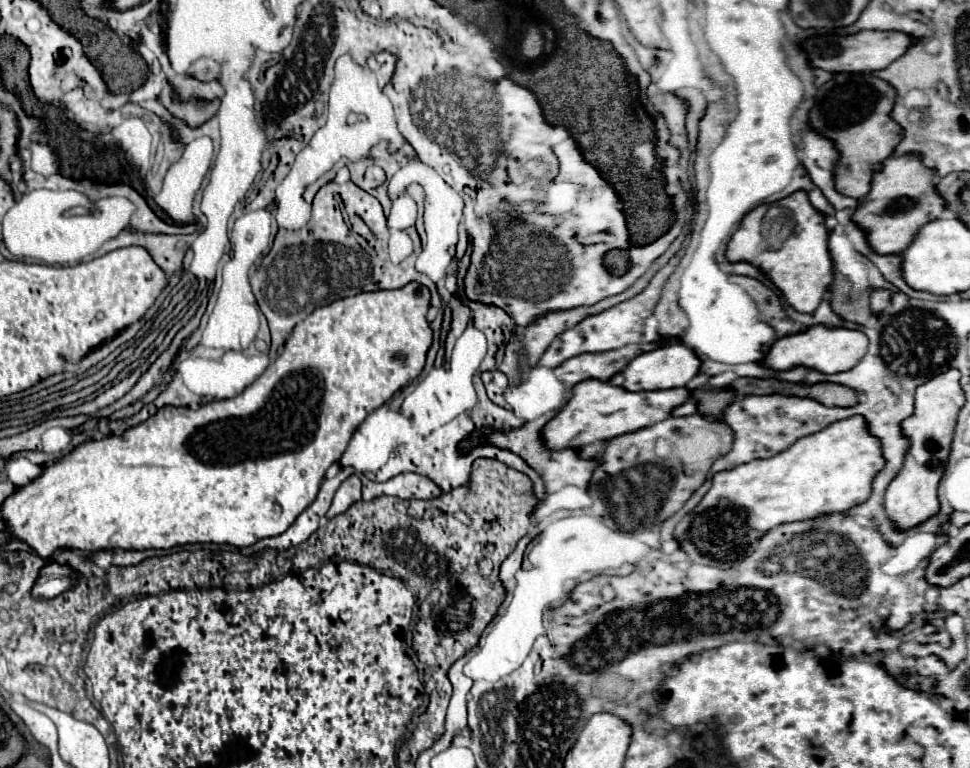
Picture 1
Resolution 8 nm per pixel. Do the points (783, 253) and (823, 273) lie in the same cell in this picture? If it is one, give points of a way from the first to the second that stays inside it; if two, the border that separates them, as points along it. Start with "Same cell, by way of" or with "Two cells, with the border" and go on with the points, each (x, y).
Same cell, by way of (823, 267)

